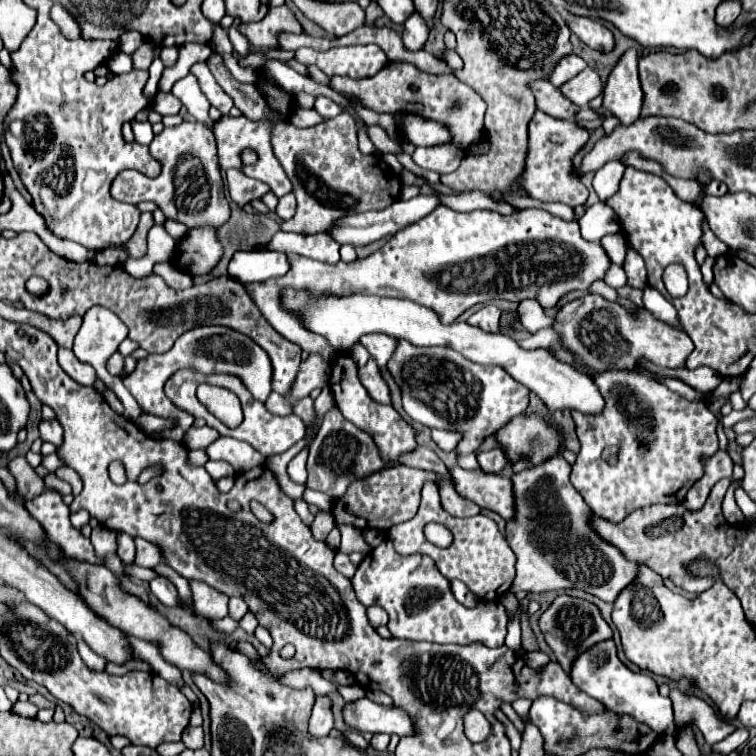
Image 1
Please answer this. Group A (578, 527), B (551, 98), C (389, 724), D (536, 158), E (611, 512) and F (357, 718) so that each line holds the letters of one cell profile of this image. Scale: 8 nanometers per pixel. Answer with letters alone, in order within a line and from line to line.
A
B
C F
D
E

